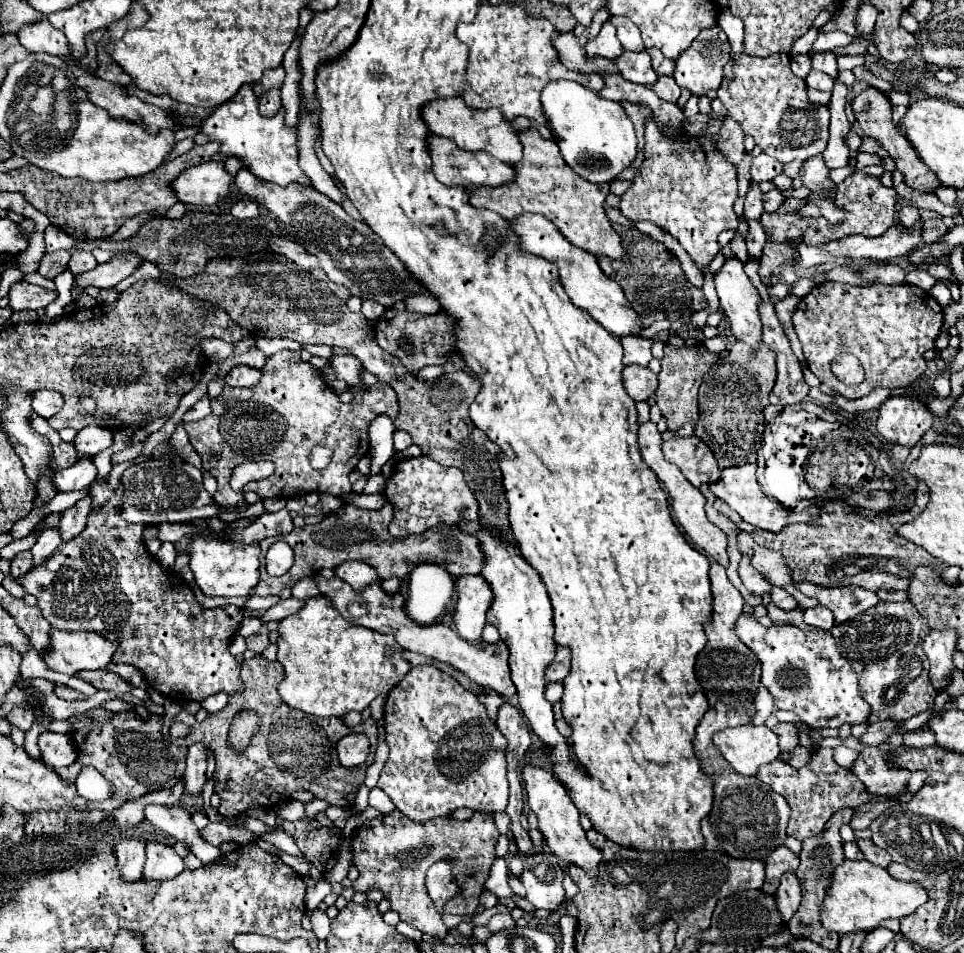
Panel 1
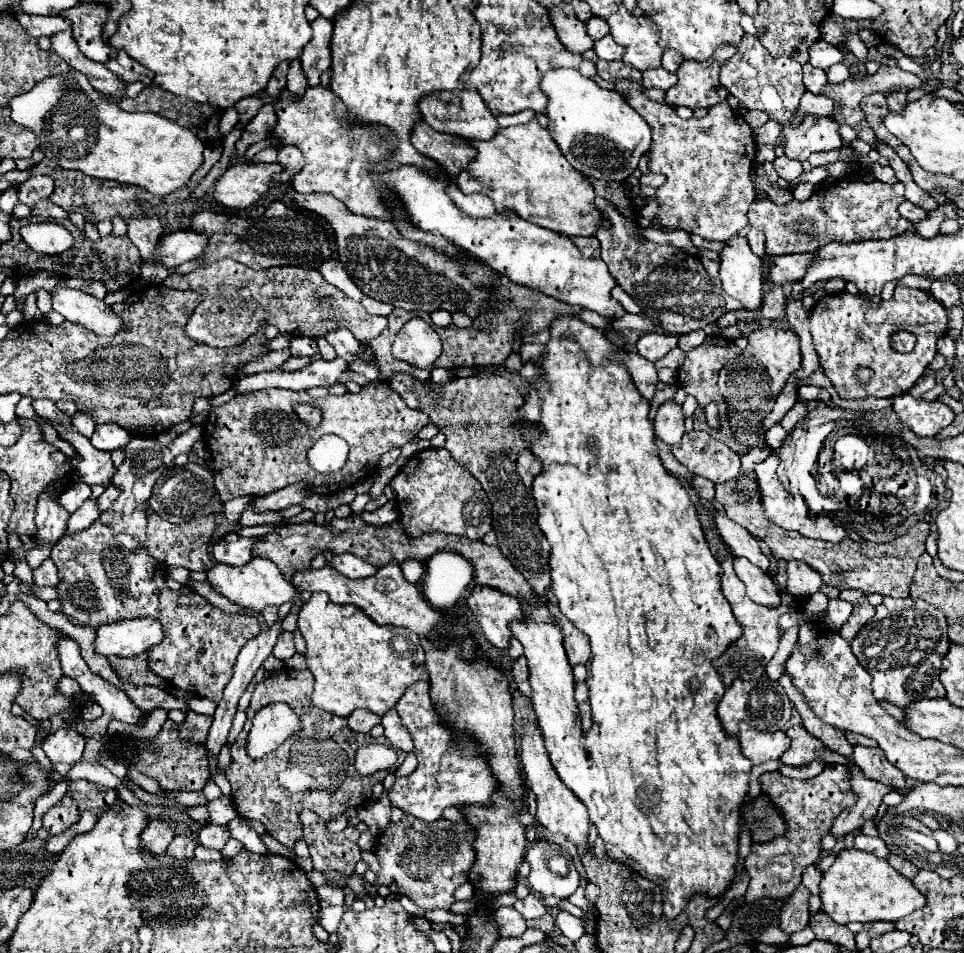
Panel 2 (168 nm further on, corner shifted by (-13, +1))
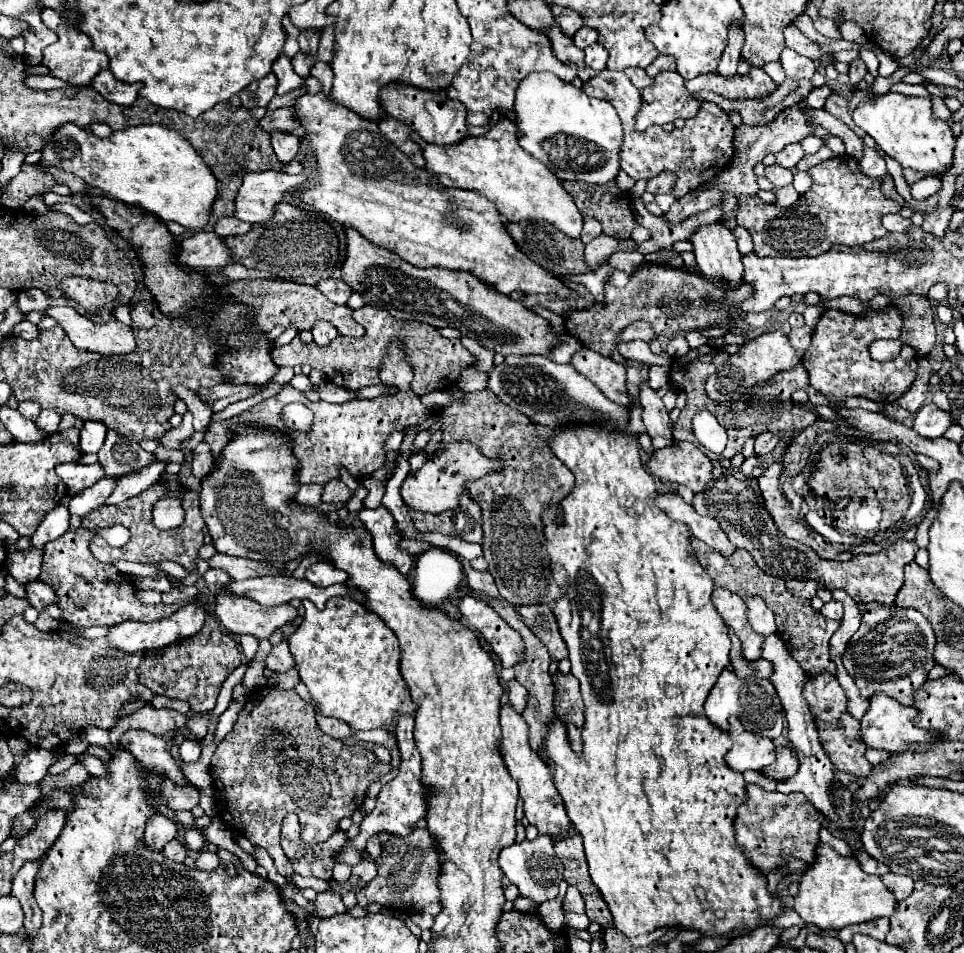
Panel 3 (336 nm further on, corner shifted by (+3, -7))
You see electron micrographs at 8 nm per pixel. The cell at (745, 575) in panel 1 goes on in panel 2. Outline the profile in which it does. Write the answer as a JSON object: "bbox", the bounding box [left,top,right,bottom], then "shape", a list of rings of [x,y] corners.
{"bbox":[714,514,768,574],"shape":[[[714,514],[714,522],[718,528],[718,534],[722,536],[722,540],[732,548],[732,552],[736,556],[748,558],[752,564],[756,564],[760,570],[764,570],[768,574],[768,558],[762,554],[758,540],[740,524],[736,524],[734,520],[730,520],[724,514]]]}

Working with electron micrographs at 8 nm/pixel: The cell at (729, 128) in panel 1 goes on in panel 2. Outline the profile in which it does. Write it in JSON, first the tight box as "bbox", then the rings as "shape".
{"bbox":[744,112,768,130],"shape":[[[746,112],[746,114],[744,114],[744,120],[748,122],[748,126],[750,126],[752,130],[756,130],[756,128],[760,128],[764,122],[768,122],[768,114],[764,114],[764,112]]]}

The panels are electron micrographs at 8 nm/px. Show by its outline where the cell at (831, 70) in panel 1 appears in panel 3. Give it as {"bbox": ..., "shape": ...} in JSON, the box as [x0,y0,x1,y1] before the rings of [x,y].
{"bbox":[780,48,816,80],"shape":[[[784,48],[782,56],[780,56],[780,64],[782,64],[786,76],[792,80],[812,78],[812,74],[816,72],[816,64],[810,58],[804,58],[790,48]]]}

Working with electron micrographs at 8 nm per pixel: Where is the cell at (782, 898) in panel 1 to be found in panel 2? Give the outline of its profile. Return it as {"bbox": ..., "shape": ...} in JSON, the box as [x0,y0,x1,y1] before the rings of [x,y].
{"bbox":[778,884,810,934],"shape":[[[800,884],[794,894],[788,898],[788,902],[784,904],[784,908],[780,910],[780,920],[778,926],[786,932],[786,934],[794,934],[798,930],[804,930],[808,926],[808,898],[810,892]]]}

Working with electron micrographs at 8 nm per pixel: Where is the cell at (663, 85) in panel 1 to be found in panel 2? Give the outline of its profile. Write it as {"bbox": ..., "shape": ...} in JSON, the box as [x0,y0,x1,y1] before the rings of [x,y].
{"bbox":[642,68,676,90],"shape":[[[654,68],[654,70],[644,70],[642,72],[642,84],[646,88],[660,88],[668,90],[670,86],[676,84],[676,74],[666,72],[664,68]]]}

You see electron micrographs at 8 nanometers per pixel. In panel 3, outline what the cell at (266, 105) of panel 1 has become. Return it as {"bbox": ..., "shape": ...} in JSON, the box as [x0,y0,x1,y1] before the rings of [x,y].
{"bbox":[272,54,302,94],"shape":[[[282,54],[274,66],[272,66],[272,72],[276,74],[278,78],[278,88],[276,88],[276,94],[290,94],[294,90],[298,90],[302,86],[302,78],[294,72],[292,64],[290,64],[290,58],[286,54]]]}

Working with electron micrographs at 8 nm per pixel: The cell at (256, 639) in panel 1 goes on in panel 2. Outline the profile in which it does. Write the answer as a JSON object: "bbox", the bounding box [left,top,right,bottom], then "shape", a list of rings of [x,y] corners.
{"bbox":[274,632,296,660],"shape":[[[282,632],[280,636],[278,636],[278,642],[276,642],[276,646],[274,646],[274,656],[276,658],[280,658],[280,660],[286,660],[286,658],[290,658],[290,656],[294,656],[296,654],[296,646],[292,644],[292,632]]]}

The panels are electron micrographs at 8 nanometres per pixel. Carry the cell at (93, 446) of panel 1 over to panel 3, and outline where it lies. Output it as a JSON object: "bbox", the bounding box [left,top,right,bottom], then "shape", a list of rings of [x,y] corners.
{"bbox":[80,422,106,452],"shape":[[[84,422],[80,430],[80,448],[82,452],[98,452],[106,438],[106,426],[102,422]]]}

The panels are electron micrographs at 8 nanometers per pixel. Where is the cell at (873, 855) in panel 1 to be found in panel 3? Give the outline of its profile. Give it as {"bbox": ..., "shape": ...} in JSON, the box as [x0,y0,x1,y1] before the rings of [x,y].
{"bbox":[882,872,914,900],"shape":[[[888,872],[882,876],[882,882],[886,884],[886,888],[896,896],[896,900],[904,900],[906,896],[910,896],[912,888],[914,888],[914,880],[910,876],[898,876],[894,872]]]}

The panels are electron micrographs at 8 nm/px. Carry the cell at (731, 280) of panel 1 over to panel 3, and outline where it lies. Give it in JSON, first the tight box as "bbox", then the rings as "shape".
{"bbox":[690,222,744,288],"shape":[[[714,222],[700,226],[690,238],[694,244],[694,256],[704,278],[728,282],[732,288],[738,288],[744,276],[742,254],[736,248],[736,240],[728,226]]]}

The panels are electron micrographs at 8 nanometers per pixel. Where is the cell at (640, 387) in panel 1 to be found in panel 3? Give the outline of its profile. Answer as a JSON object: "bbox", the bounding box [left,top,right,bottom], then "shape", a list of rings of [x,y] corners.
{"bbox":[572,348,632,406],"shape":[[[582,348],[572,356],[572,366],[592,380],[600,392],[620,406],[632,406],[632,398],[626,388],[626,366],[596,354],[594,350]]]}

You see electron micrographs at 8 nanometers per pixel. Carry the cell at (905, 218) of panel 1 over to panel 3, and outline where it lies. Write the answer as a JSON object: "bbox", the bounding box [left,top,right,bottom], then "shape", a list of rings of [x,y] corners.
{"bbox":[882,214,912,232],"shape":[[[886,214],[882,218],[882,224],[888,232],[904,232],[912,222],[910,222],[910,218],[902,218],[900,214]]]}

